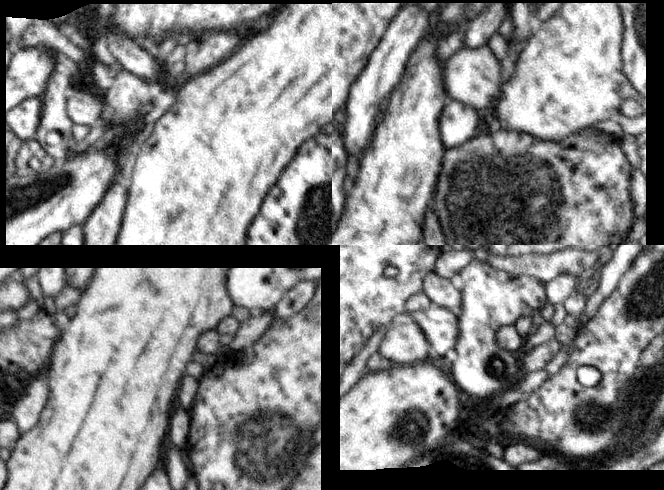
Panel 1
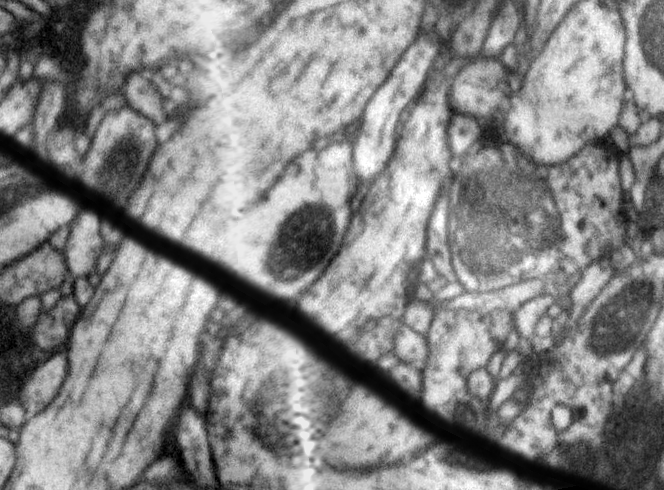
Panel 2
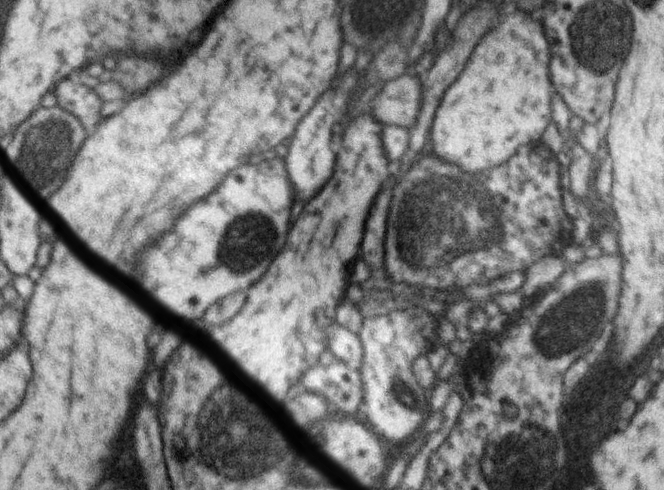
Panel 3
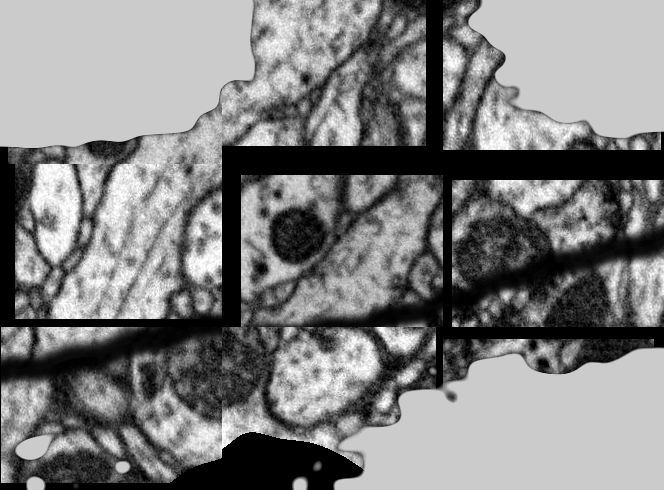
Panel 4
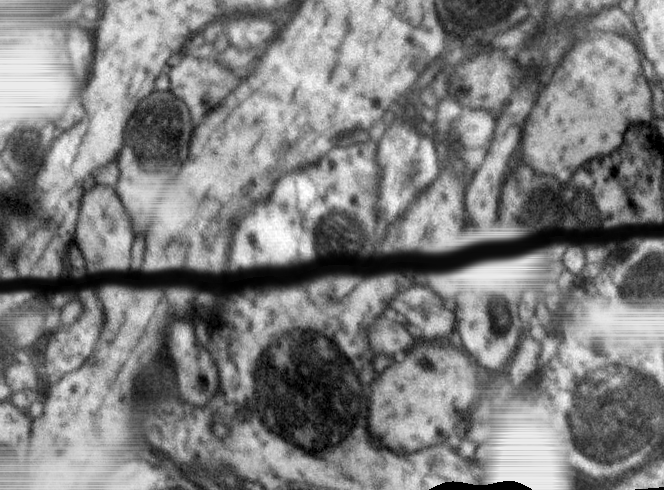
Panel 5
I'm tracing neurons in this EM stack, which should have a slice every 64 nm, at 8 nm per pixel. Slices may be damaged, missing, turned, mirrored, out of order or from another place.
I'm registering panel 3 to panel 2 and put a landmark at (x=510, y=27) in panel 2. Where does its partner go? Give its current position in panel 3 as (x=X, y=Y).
(x=434, y=43)

